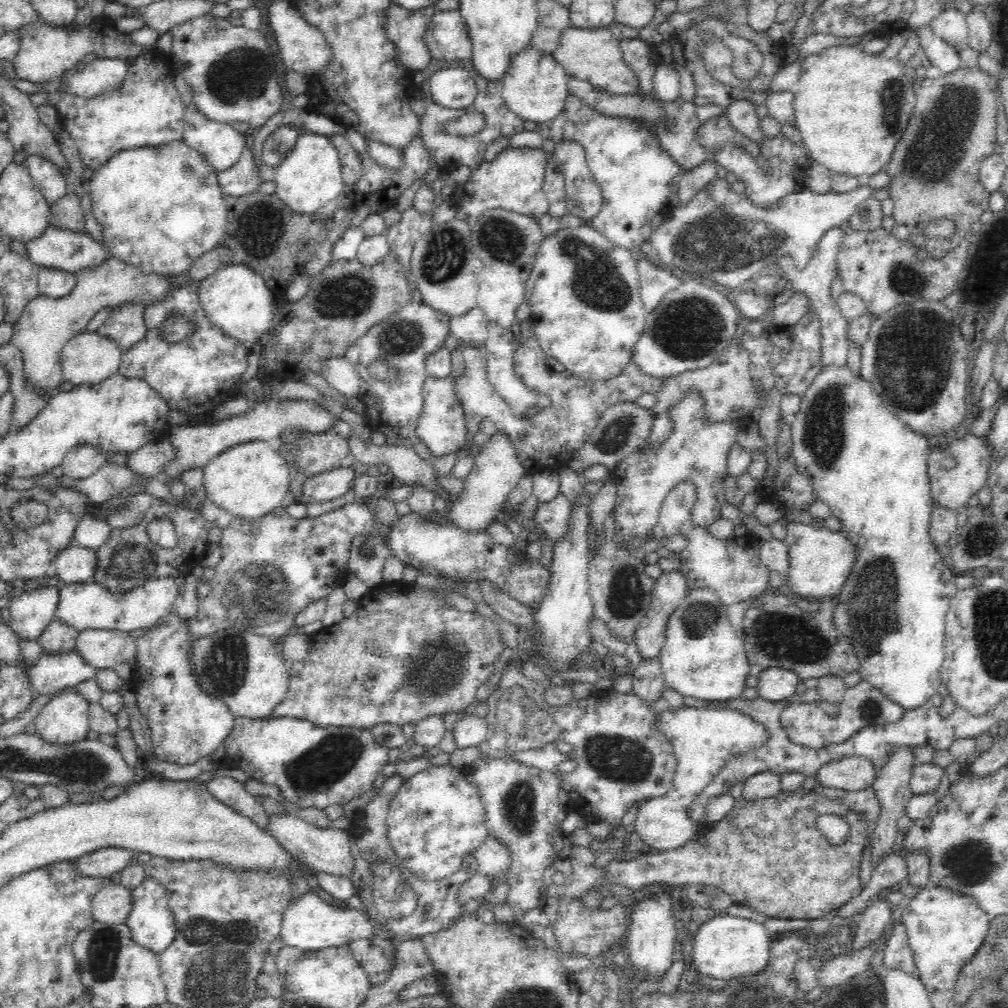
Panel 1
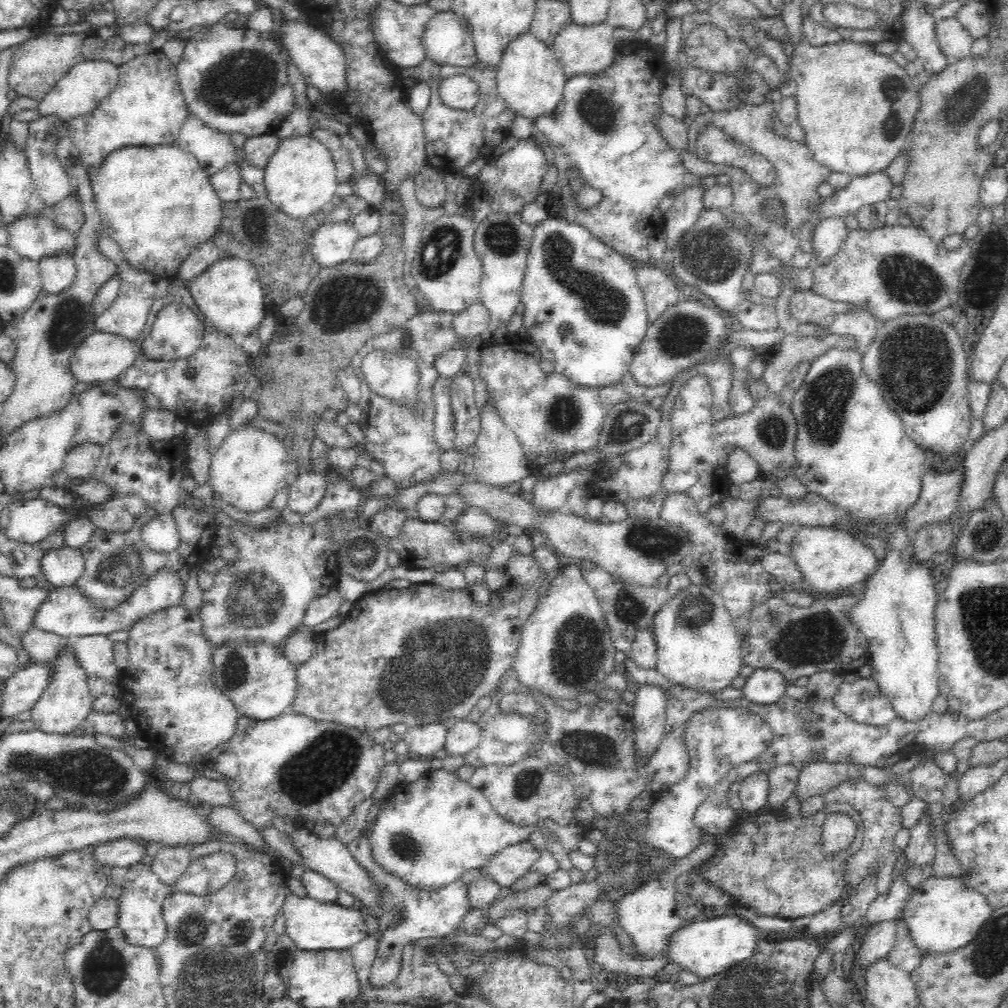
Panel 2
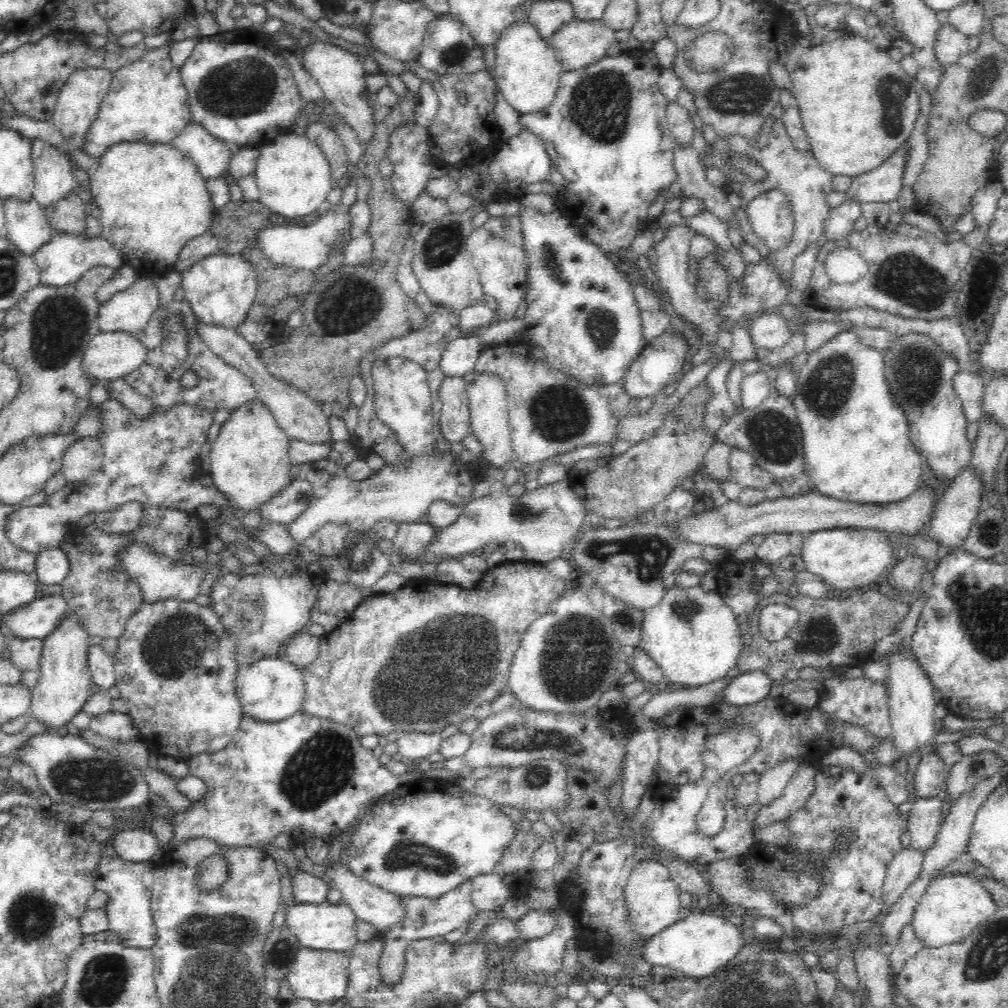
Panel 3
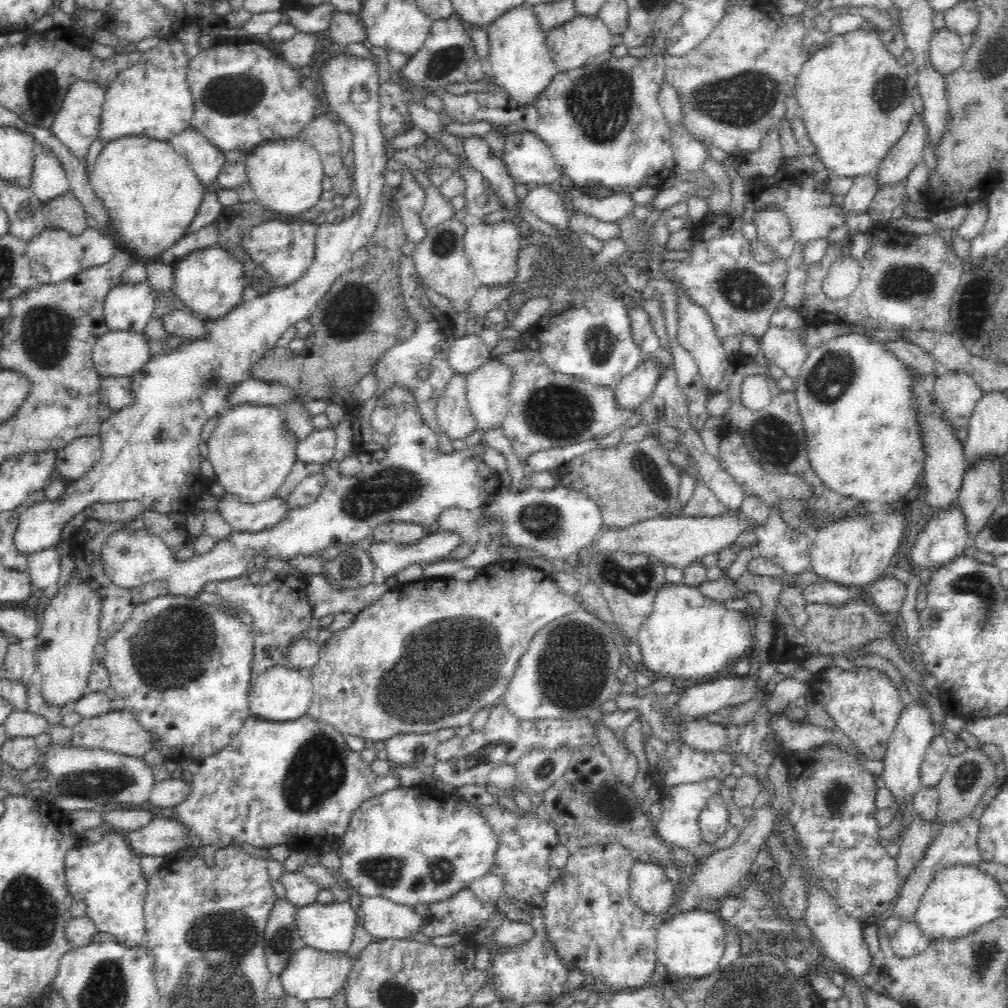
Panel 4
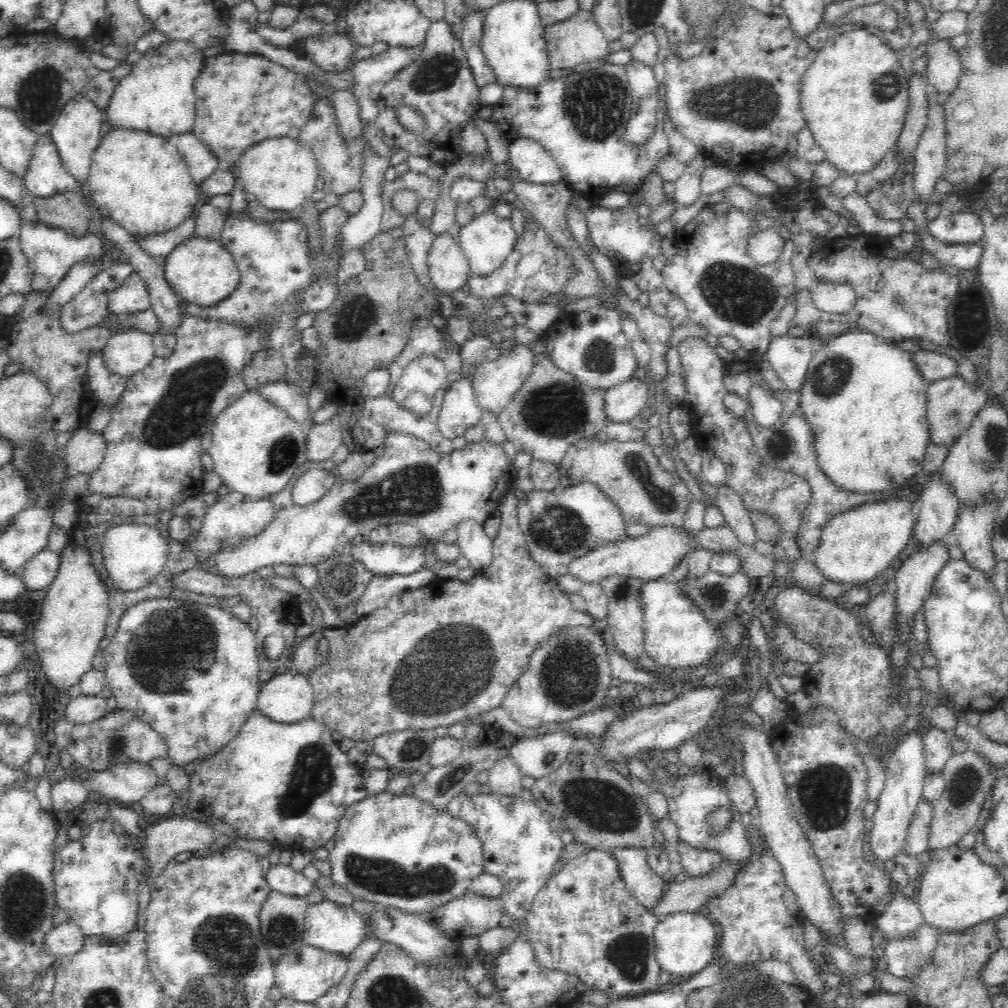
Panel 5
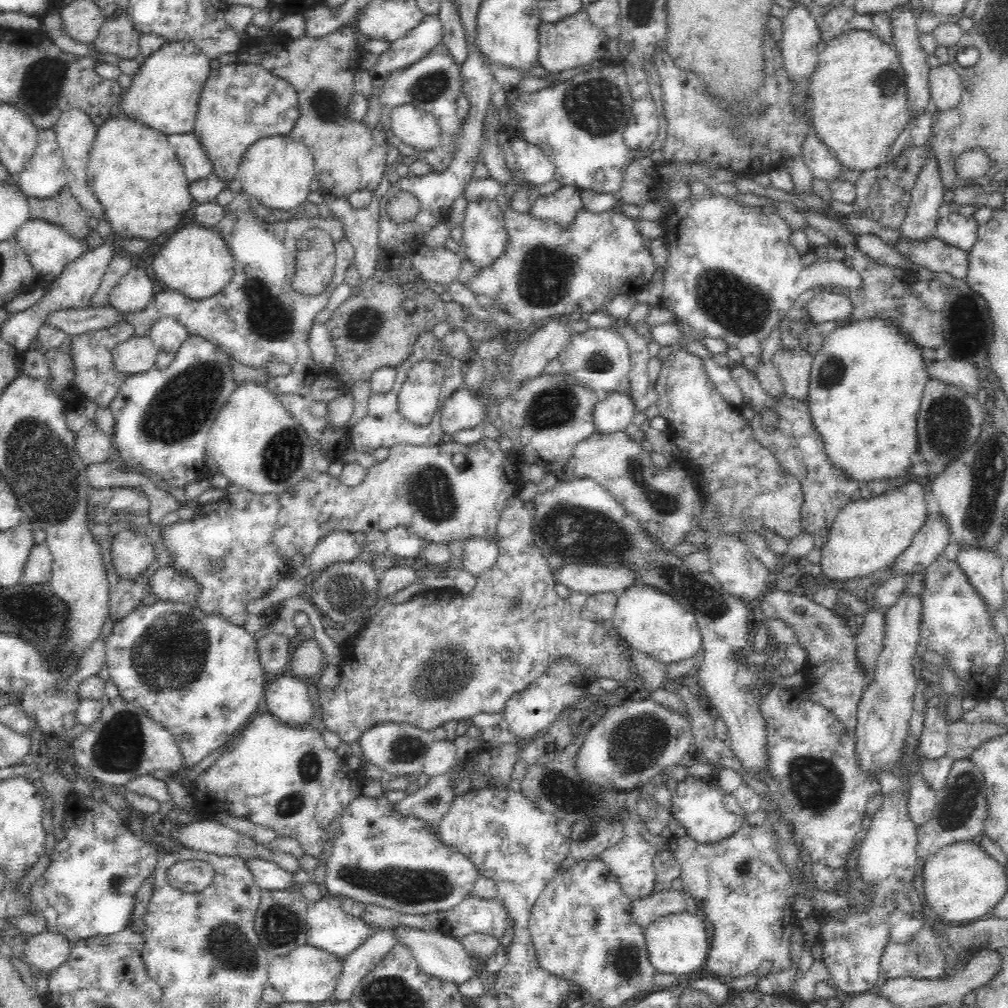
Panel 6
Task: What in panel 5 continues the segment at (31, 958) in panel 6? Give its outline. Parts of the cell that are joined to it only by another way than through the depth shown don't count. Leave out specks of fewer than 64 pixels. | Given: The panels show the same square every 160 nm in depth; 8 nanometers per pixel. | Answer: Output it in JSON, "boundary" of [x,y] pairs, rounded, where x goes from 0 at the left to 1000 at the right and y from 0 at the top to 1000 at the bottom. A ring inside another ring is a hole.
{"boundary":[[[71,914],[62,915],[47,930],[47,941],[56,946],[57,950],[62,950],[81,942],[85,931],[86,928],[77,917]]]}

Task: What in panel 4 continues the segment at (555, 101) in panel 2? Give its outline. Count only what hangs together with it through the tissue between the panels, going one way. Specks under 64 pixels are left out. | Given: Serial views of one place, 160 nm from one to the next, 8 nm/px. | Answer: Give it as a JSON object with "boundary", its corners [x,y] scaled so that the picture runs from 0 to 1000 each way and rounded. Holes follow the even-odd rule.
{"boundary":[[[520,5],[486,24],[482,30],[486,41],[486,56],[482,63],[492,84],[516,105],[532,103],[555,70],[542,46],[543,33],[536,28],[530,13]]]}

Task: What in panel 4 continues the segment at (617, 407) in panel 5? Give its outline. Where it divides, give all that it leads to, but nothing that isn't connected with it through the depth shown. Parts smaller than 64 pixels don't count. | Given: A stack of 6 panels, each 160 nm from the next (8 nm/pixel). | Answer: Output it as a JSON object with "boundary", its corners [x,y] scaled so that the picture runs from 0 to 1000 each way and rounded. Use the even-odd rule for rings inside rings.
{"boundary":[[[651,352],[648,355],[644,353],[639,355],[628,368],[625,368],[625,371],[617,374],[609,385],[611,398],[617,404],[631,406],[649,389],[659,369],[661,369],[661,361],[653,359]]]}

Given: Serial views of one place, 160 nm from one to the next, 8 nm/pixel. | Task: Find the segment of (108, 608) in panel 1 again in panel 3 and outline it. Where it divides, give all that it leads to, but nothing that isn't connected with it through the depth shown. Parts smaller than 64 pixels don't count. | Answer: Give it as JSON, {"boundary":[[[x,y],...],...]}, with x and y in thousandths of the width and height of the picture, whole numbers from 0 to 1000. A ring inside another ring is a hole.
{"boundary":[[[140,540],[129,542],[122,553],[122,562],[126,564],[127,572],[139,582],[140,594],[143,599],[163,597],[169,593],[181,596],[190,596],[197,588],[196,580],[200,573],[200,563],[194,560],[178,560],[165,553],[155,553],[151,546],[146,546]],[[63,589],[43,590],[41,593],[36,592],[32,599],[12,607],[10,611],[2,609],[2,615],[6,617],[14,631],[28,633],[36,632],[45,634],[50,631],[63,615],[67,613],[67,596]]]}

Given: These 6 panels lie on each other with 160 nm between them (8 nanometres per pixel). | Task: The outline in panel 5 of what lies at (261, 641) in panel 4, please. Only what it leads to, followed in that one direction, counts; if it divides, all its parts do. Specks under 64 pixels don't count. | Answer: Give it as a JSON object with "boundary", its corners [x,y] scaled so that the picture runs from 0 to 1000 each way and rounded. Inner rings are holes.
{"boundary":[[[195,563],[176,569],[172,573],[172,579],[173,583],[188,586],[192,591],[202,589],[204,591],[214,591],[219,595],[236,591],[240,597],[246,599],[249,609],[254,613],[257,619],[253,626],[253,636],[255,637],[257,653],[256,675],[260,679],[267,676],[276,668],[276,665],[286,657],[288,649],[291,649],[291,642],[294,641],[294,638],[297,636],[294,632],[294,625],[302,619],[294,591],[288,587],[270,582],[264,577],[260,577],[255,568],[240,572],[223,572],[207,569],[206,567],[197,565]],[[268,629],[279,629],[280,633],[282,633],[282,645],[280,645],[278,651],[276,651],[276,655],[274,655],[272,659],[268,659],[266,653],[264,653],[264,649],[262,649],[262,635],[264,635],[264,631],[268,631]]]}

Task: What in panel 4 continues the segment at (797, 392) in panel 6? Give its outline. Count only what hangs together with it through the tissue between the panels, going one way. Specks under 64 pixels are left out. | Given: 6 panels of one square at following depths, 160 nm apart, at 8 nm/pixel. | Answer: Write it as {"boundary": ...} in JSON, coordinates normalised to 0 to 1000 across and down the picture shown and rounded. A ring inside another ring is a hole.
{"boundary":[[[762,323],[755,331],[754,349],[766,359],[769,365],[774,365],[778,371],[788,374],[794,371],[801,352],[801,343],[796,340],[794,330],[782,327],[782,323]]]}

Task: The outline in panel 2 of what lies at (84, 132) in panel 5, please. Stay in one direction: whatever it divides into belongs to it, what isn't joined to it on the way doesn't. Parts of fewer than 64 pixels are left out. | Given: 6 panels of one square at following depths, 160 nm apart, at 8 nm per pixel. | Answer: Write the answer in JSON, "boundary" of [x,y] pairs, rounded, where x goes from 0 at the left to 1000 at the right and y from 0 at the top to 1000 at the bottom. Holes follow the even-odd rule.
{"boundary":[[[99,59],[74,63],[62,78],[56,81],[54,87],[47,91],[40,101],[37,101],[38,111],[42,115],[56,112],[62,121],[66,121],[73,114],[93,109],[93,106],[96,106],[102,97],[115,88],[119,69],[118,64]]]}

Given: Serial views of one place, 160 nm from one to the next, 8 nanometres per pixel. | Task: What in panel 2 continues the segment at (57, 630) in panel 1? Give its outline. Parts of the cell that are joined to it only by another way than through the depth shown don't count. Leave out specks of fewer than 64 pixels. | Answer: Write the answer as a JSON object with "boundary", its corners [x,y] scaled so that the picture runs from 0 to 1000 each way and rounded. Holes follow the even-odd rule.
{"boundary":[[[38,623],[28,625],[20,632],[21,639],[30,653],[40,657],[54,656],[54,653],[58,651],[58,647],[63,645],[71,636],[68,632]]]}

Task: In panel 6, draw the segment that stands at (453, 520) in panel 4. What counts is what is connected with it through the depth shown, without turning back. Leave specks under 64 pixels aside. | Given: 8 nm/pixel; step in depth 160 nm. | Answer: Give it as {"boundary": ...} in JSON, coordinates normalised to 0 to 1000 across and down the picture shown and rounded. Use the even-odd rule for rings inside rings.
{"boundary":[[[465,532],[456,536],[460,565],[474,571],[485,565],[494,554],[494,541],[490,534]]]}

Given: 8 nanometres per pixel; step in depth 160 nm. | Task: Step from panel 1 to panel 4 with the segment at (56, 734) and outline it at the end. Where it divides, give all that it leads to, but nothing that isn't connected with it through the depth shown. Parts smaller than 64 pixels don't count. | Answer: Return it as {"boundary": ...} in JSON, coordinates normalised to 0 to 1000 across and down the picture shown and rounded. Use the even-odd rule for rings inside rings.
{"boundary":[[[67,574],[50,593],[42,609],[40,627],[37,629],[37,671],[44,698],[62,702],[79,694],[86,688],[88,669],[93,655],[93,642],[98,626],[98,593],[80,575]]]}

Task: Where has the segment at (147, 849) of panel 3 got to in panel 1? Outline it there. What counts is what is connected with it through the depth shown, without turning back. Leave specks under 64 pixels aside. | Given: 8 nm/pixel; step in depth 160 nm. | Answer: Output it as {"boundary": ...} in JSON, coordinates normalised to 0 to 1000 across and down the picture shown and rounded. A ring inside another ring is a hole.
{"boundary":[[[109,840],[97,842],[70,854],[79,869],[111,872],[134,853],[131,843]]]}

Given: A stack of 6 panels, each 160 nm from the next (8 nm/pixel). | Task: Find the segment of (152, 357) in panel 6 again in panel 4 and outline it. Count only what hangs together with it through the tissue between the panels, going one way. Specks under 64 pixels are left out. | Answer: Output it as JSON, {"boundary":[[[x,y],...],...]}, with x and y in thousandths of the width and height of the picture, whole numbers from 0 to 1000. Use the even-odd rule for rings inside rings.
{"boundary":[[[125,326],[100,331],[90,347],[91,359],[100,374],[130,374],[149,354],[143,331]]]}

